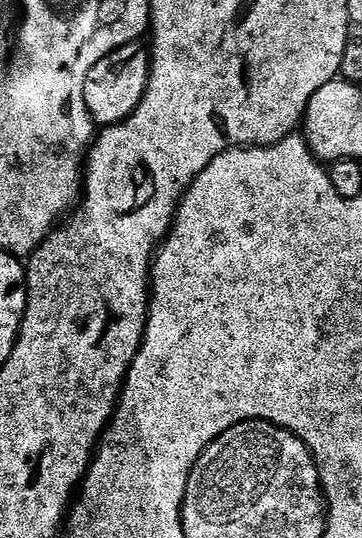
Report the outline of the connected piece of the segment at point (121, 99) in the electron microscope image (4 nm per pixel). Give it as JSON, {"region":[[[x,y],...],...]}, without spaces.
{"region":[[[131,40],[126,45],[113,50],[106,58],[102,58],[86,73],[86,81],[82,84],[80,98],[84,106],[90,110],[91,119],[99,127],[105,128],[124,122],[137,108],[150,79],[151,57],[151,51],[147,47],[145,50],[137,40]]]}

